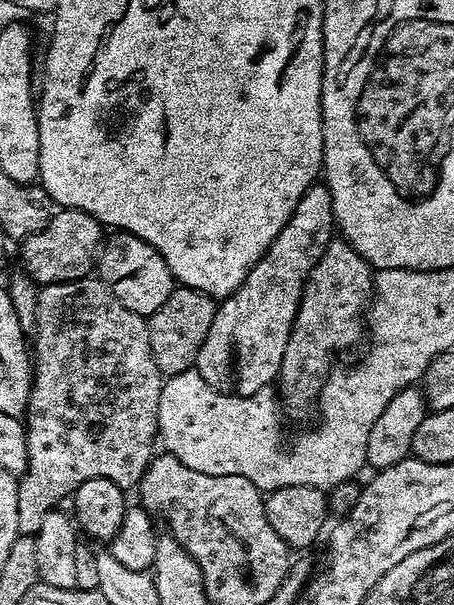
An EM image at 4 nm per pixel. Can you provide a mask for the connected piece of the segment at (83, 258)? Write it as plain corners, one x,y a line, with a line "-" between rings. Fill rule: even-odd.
57,208
40,230
19,242
20,261
24,264
23,276
40,287
63,281
77,281
89,276
93,272
102,244
100,232
100,222
86,215
86,211

